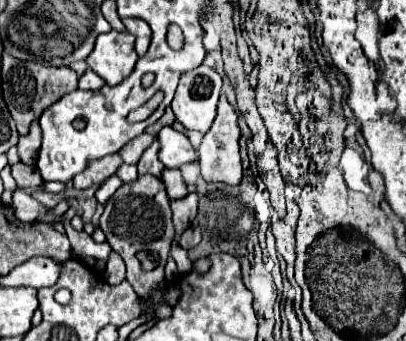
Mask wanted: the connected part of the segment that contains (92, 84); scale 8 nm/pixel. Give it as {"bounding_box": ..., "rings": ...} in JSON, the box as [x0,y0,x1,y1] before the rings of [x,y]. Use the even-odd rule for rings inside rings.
{"bounding_box":[79,68,105,90],"rings":[[[87,68],[85,74],[79,78],[79,88],[81,90],[99,90],[103,86],[105,86],[105,82],[97,74],[93,74],[91,68]]]}

